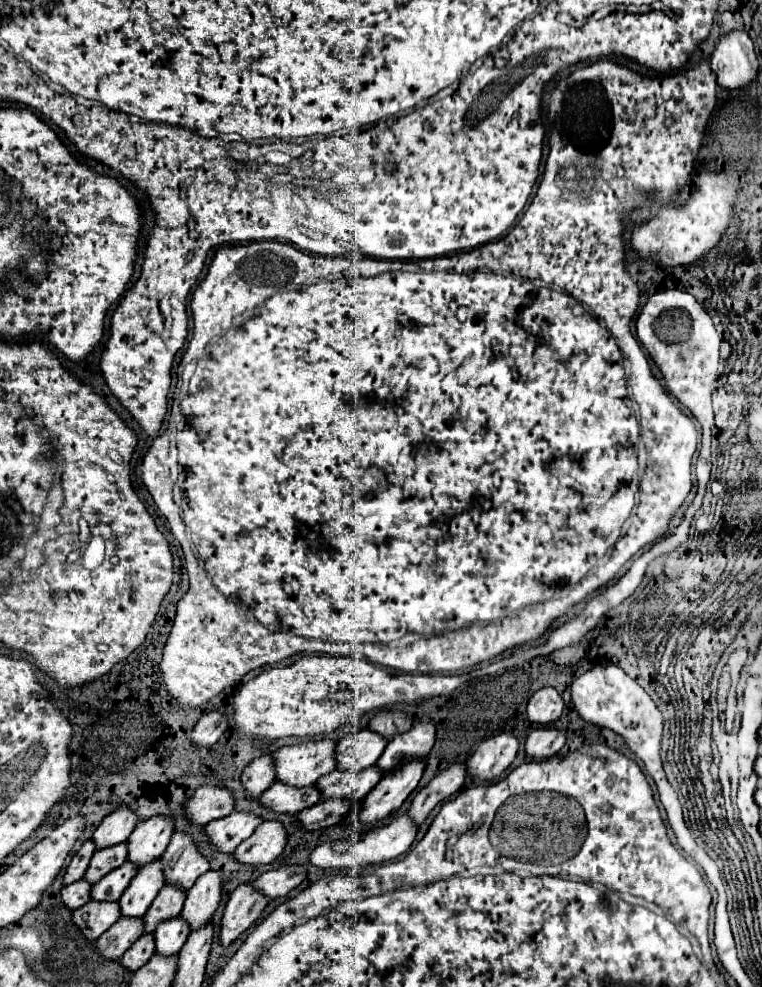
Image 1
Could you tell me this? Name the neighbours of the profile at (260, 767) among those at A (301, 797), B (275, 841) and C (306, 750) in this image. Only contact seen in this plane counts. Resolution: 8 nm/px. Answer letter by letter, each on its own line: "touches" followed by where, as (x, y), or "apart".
A: touches (266, 788)
B: apart
C: touches (275, 765)

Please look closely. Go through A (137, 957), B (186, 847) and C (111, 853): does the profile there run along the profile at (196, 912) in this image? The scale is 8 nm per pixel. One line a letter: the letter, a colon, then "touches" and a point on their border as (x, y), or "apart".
A: apart
B: touches (196, 879)
C: apart

